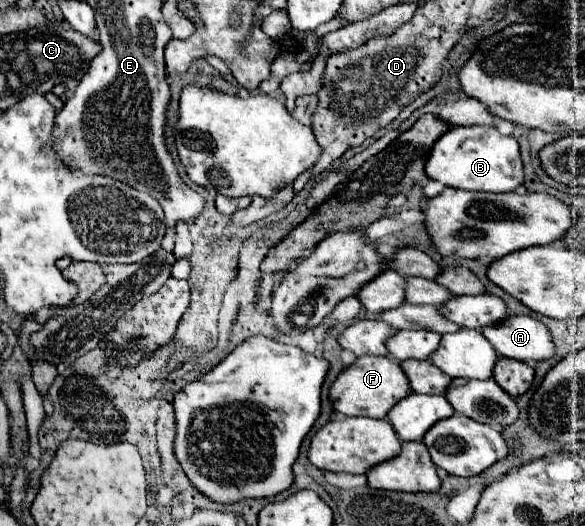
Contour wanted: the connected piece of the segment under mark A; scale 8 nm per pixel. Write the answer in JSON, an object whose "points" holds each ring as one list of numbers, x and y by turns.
{"points":[[509,316,481,332,501,358,541,362,555,356,555,342,549,328,531,316]]}

